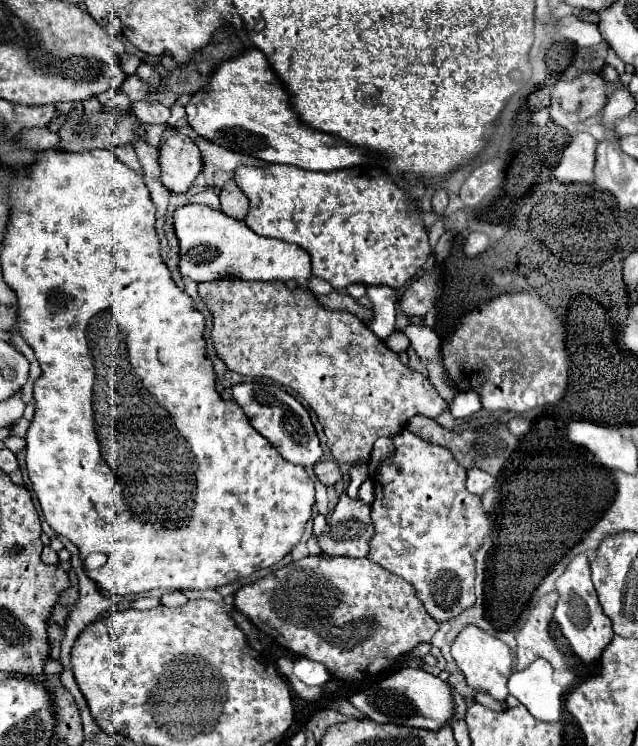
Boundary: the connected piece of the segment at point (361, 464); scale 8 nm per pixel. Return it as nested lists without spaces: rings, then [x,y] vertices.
[[[364,457],[356,463],[352,463],[350,471],[348,471],[348,477],[350,477],[350,483],[348,483],[348,489],[346,493],[352,497],[352,499],[358,499],[358,487],[370,479],[368,475],[368,463],[370,463],[370,457]]]

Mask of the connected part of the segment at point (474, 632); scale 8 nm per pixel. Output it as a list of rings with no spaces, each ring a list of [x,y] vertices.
[[[466,625],[458,637],[454,639],[452,643],[452,649],[450,649],[458,669],[466,675],[466,681],[472,689],[476,691],[486,691],[490,693],[494,699],[498,701],[504,701],[506,695],[508,695],[508,687],[506,687],[506,681],[512,673],[512,653],[510,653],[510,647],[506,643],[502,643],[498,637],[486,633],[484,629],[480,627],[474,627],[474,625]]]

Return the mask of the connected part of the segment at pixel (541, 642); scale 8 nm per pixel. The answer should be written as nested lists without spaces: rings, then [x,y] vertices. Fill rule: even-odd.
[[[556,591],[540,597],[540,601],[532,609],[528,621],[516,633],[516,643],[518,643],[516,645],[516,669],[518,671],[522,671],[524,667],[528,667],[530,663],[534,663],[540,657],[546,659],[556,671],[568,669],[566,657],[558,651],[554,639],[548,633],[556,601],[558,601]]]

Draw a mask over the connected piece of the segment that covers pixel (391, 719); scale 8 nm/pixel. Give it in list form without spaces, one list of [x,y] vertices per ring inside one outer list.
[[[402,667],[394,671],[392,675],[374,683],[372,687],[354,693],[348,701],[376,723],[396,723],[396,725],[424,727],[424,729],[438,729],[444,723],[452,721],[452,709],[454,709],[448,683],[444,683],[436,675],[426,673],[424,669],[414,669],[414,667]]]

